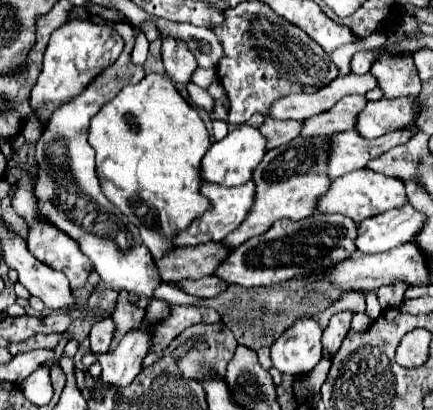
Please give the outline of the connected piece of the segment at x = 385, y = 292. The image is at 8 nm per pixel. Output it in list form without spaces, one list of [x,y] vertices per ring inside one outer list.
[[[396,282],[392,286],[382,286],[376,296],[380,300],[380,306],[382,308],[388,308],[388,306],[400,306],[402,304],[402,292],[408,288],[408,284],[404,282]]]

